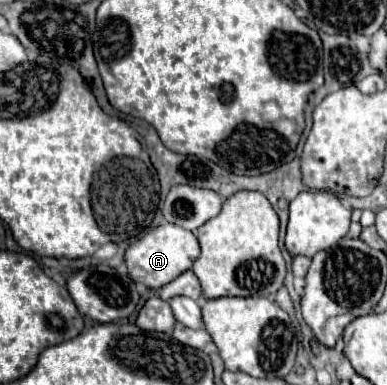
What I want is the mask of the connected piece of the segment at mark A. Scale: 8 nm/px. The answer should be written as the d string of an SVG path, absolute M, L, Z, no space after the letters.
M167 223L167 225L159 225L151 231L147 231L139 241L135 241L127 249L125 261L127 261L129 275L133 281L145 283L151 289L161 289L163 285L171 283L175 277L179 277L183 271L191 269L191 265L199 257L199 253L201 253L199 241L191 231L181 229L179 225Z

